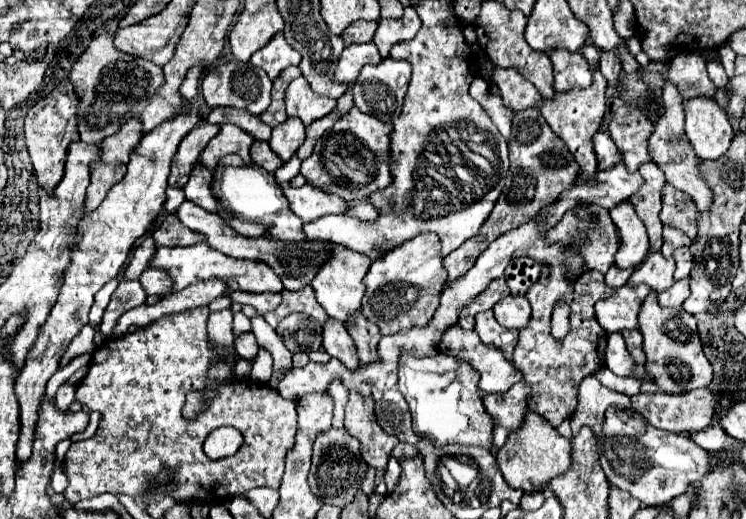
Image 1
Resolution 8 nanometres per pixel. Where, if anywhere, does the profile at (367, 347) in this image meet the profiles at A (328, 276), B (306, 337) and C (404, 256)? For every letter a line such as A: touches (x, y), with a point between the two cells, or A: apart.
A: touches (354, 319)
B: apart
C: touches (372, 321)

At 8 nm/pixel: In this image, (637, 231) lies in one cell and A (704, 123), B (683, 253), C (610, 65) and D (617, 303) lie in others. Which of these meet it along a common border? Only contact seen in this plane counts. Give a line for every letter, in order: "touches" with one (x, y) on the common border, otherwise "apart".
A: apart
B: apart
C: apart
D: apart

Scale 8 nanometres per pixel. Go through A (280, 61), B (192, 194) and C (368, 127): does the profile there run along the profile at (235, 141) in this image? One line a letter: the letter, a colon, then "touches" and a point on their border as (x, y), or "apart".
A: apart
B: touches (204, 167)
C: apart

